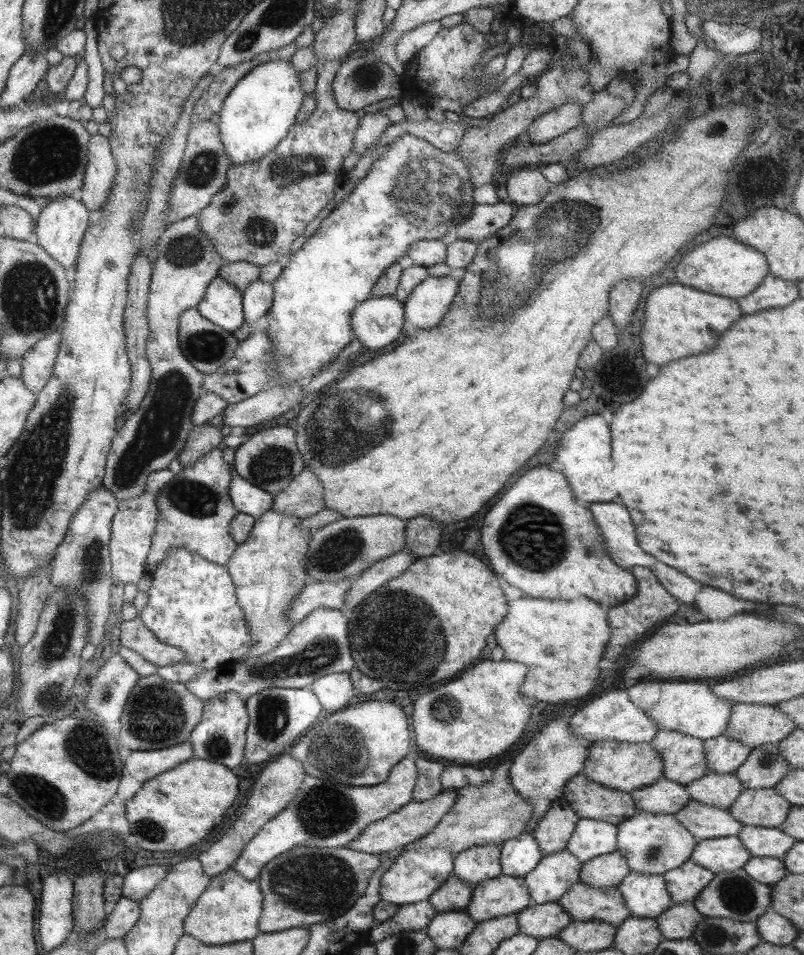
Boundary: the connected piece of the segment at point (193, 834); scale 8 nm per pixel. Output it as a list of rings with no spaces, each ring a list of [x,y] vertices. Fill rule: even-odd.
[[[195,758],[146,780],[124,804],[129,832],[136,840],[135,849],[175,852],[199,842],[221,822],[237,792],[237,776],[225,766]]]

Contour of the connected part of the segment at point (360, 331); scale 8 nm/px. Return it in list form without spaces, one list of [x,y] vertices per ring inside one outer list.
[[[369,297],[355,305],[349,317],[352,338],[357,338],[362,348],[377,350],[391,344],[403,322],[403,303],[394,297]]]

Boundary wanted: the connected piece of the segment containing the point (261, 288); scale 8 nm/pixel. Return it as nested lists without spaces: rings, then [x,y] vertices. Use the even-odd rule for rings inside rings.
[[[259,279],[254,280],[242,290],[241,296],[243,320],[253,324],[258,318],[265,316],[271,306],[272,284]]]

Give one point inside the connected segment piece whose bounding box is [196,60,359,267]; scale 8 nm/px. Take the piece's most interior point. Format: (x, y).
(263, 205)

